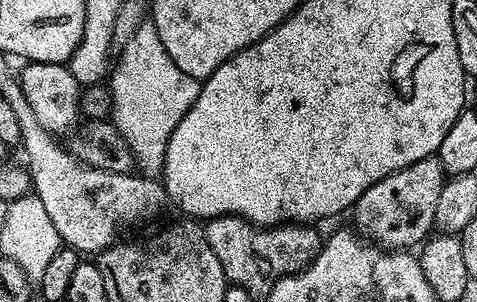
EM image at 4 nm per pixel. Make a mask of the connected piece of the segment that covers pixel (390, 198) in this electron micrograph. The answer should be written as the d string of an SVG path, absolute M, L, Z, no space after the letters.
M439 155L421 156L418 162L414 162L408 168L398 170L378 182L374 182L374 186L370 186L370 190L366 190L362 194L362 198L358 198L358 202L354 205L357 224L355 227L369 241L378 242L380 247L385 250L412 250L423 245L433 231L438 210L438 198L442 195L445 179L446 173Z

